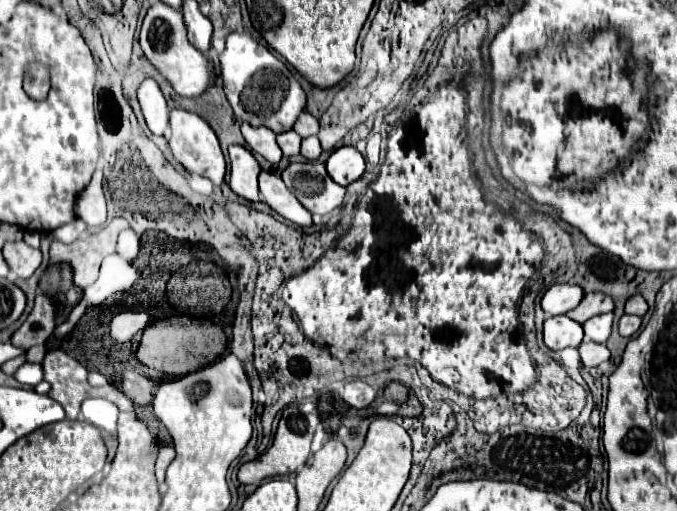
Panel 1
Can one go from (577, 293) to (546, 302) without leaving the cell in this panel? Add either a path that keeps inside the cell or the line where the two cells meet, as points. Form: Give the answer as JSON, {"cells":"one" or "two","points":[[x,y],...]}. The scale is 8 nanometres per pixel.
{"cells":"one","points":[[561,296]]}

